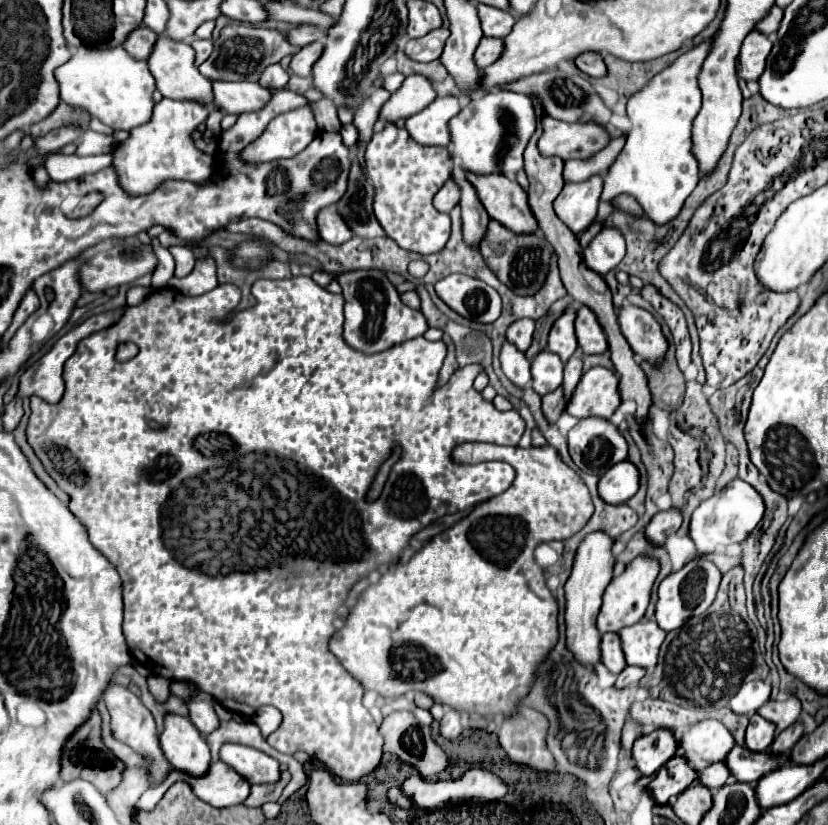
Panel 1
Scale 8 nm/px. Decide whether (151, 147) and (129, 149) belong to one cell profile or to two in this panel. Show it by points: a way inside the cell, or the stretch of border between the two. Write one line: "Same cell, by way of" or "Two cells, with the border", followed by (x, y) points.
Same cell, by way of (140, 154)

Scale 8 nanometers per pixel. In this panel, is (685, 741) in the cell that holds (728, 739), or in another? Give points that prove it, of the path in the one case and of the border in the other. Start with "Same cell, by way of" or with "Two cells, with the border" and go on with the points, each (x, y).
Same cell, by way of (707, 745)

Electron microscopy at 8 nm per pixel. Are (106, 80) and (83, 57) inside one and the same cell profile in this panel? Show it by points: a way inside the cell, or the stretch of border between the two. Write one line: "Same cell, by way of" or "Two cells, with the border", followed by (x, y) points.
Same cell, by way of (94, 70)

